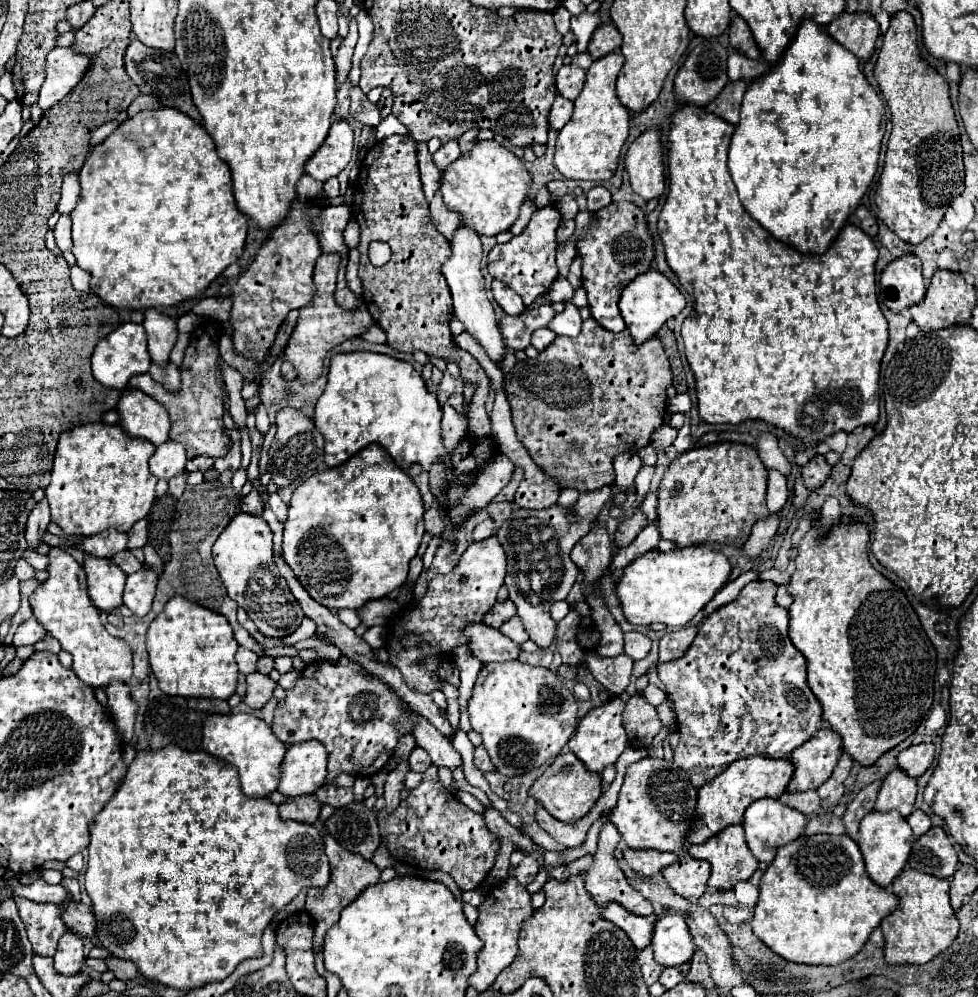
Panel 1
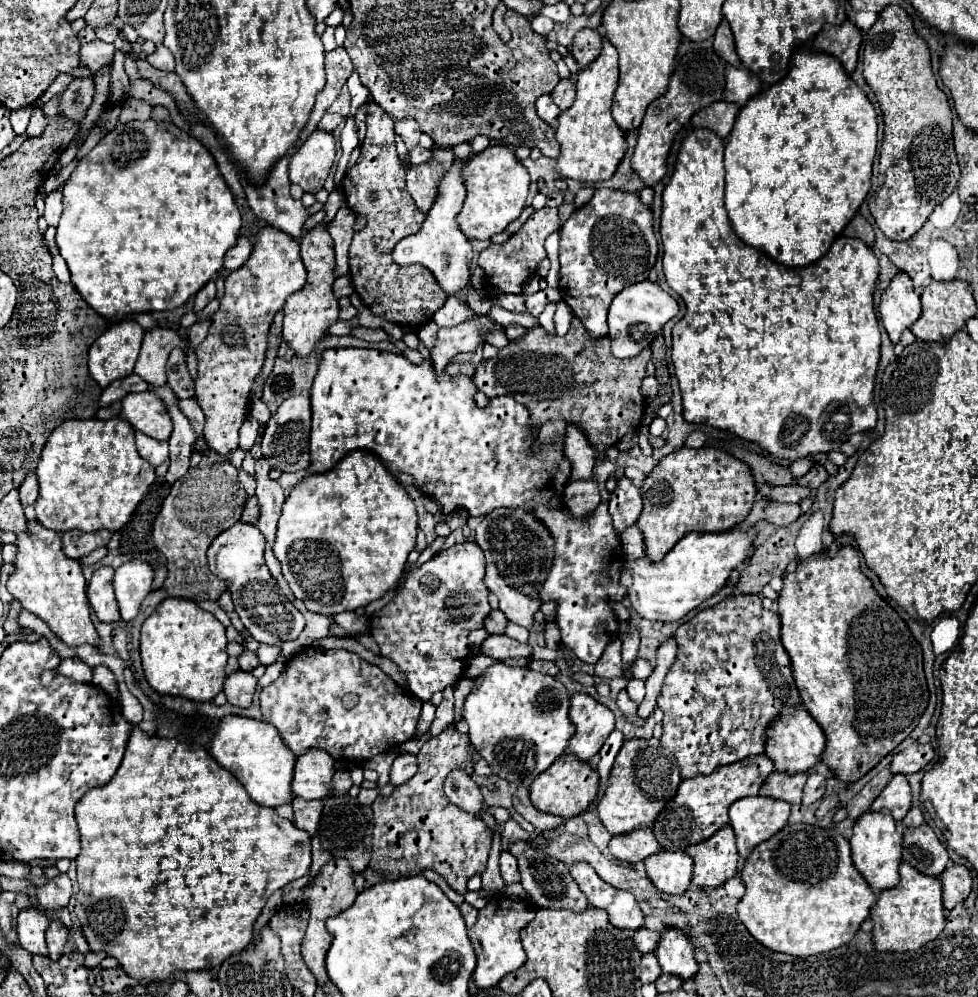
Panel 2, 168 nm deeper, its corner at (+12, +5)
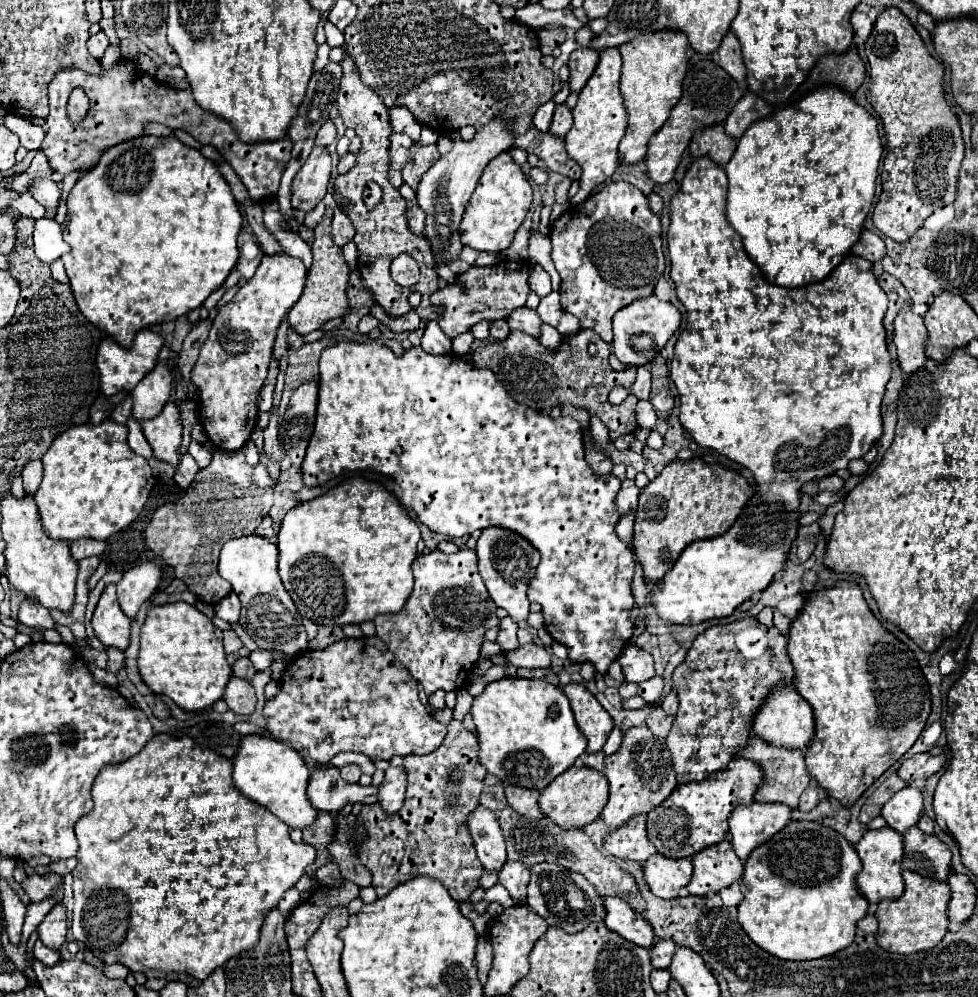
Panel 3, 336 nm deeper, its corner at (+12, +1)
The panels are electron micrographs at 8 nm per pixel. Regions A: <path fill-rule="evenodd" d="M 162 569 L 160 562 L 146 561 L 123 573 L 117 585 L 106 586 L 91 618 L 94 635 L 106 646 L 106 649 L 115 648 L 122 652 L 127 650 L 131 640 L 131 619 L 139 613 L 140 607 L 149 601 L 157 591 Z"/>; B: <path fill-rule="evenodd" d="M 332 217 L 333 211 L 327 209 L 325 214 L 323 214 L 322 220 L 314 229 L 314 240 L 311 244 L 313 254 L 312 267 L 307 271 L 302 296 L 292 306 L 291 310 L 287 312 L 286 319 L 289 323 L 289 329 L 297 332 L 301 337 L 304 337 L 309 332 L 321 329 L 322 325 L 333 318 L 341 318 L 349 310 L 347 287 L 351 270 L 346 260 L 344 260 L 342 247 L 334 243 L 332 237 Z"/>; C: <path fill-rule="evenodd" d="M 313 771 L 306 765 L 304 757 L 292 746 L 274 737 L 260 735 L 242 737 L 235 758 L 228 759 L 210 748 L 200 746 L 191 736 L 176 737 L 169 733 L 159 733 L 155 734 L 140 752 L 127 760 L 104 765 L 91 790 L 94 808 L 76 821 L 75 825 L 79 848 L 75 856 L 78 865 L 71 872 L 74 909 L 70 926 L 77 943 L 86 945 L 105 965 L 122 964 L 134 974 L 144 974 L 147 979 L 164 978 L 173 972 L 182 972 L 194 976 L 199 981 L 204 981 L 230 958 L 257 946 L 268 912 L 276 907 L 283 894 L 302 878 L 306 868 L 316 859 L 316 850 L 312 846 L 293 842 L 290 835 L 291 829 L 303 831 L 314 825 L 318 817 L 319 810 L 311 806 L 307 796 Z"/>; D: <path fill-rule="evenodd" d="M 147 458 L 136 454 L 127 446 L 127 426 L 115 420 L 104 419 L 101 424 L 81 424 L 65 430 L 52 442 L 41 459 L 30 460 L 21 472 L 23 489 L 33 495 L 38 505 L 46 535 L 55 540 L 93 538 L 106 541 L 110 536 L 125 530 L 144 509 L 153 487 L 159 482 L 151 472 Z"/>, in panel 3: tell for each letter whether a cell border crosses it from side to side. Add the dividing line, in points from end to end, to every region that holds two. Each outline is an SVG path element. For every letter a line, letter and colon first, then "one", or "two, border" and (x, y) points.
A: two, border (117, 585), (117, 604), (130, 619)
B: one
C: two, border (231, 759), (233, 783), (245, 795), (263, 807), (267, 807), (291, 828)
D: two, border (41, 459), (42, 478), (33, 495)

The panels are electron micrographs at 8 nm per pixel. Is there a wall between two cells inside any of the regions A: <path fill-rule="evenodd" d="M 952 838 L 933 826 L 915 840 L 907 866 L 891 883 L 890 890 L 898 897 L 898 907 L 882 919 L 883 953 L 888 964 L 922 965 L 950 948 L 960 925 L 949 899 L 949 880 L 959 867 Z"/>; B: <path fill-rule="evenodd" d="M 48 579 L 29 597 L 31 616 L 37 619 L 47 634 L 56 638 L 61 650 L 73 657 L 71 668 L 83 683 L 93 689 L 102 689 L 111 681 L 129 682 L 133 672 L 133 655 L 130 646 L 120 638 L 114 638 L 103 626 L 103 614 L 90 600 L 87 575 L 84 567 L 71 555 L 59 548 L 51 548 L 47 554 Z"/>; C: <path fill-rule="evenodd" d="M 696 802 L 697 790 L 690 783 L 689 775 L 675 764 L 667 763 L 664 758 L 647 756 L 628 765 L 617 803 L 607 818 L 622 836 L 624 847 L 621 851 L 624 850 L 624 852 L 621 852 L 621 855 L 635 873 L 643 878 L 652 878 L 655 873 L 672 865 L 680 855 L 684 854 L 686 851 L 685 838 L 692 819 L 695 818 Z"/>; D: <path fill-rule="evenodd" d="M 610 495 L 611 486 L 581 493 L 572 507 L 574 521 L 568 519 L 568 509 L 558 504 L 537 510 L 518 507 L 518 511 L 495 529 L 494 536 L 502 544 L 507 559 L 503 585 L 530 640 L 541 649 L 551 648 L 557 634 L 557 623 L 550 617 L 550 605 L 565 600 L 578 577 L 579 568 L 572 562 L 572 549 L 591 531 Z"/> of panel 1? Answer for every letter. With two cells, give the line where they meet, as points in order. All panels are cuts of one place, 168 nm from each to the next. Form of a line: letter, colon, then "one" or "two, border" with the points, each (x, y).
A: two, border (906, 867), (927, 873), (948, 880)
B: one
C: two, border (624, 847), (655, 848), (679, 855)
D: one

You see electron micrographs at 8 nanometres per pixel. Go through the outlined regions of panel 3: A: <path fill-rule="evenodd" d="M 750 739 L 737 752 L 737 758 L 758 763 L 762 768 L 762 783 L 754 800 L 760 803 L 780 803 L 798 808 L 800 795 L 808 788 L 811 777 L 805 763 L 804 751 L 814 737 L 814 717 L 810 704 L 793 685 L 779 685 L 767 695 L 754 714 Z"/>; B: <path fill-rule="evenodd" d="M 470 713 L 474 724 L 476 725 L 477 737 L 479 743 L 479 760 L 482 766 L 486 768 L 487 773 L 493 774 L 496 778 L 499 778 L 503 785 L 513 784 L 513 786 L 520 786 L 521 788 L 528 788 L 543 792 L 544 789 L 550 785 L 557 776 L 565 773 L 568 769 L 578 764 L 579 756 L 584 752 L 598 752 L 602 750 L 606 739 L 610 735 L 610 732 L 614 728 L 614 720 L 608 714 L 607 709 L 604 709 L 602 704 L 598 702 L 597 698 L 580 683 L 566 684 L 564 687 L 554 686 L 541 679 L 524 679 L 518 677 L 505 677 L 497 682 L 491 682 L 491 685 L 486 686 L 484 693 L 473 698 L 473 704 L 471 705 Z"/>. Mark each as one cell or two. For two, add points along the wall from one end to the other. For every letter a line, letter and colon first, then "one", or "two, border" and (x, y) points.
A: two, border (753, 733), (774, 745), (793, 746), (802, 753)
B: two, border (561, 688), (569, 701), (575, 724), (587, 740), (586, 750)

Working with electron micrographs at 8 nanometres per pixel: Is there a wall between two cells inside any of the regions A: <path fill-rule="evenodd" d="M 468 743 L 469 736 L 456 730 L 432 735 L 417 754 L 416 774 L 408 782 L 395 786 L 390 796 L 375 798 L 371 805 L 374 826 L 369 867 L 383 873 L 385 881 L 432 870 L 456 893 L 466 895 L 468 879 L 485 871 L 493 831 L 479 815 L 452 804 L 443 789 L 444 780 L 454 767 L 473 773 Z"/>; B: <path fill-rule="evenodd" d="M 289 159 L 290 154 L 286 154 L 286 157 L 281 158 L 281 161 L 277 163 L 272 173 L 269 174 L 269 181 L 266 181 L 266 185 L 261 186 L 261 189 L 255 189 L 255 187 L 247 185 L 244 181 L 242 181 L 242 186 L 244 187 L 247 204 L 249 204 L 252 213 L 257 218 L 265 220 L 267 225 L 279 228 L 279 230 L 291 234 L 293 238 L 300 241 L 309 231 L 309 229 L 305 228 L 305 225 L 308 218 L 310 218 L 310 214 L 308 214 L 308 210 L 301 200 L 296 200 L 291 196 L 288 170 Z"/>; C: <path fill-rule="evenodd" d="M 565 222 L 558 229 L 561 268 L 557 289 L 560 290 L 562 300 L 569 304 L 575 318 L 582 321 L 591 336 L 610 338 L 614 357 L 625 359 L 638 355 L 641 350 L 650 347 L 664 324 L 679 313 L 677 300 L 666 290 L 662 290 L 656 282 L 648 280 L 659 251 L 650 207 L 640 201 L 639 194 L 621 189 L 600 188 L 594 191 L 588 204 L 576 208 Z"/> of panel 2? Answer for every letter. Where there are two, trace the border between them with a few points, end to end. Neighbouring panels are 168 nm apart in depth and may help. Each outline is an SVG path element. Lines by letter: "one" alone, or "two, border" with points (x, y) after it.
A: one
B: one
C: two, border (647, 279), (636, 281), (622, 288), (611, 299), (606, 314), (608, 335)

